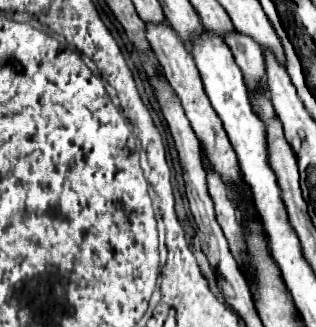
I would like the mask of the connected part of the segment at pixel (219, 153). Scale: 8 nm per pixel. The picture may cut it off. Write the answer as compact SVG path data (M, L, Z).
M166 22L164 24L146 24L146 30L148 30L148 42L152 44L152 50L156 52L156 58L166 74L166 80L170 82L170 86L174 88L174 92L180 96L182 100L182 108L190 120L190 126L192 130L196 132L200 144L204 146L212 166L216 168L216 172L222 174L222 180L224 184L230 188L238 188L240 192L240 170L238 170L238 160L236 160L236 152L224 132L224 126L222 126L222 120L218 118L218 114L214 112L206 92L204 92L204 86L202 86L202 78L200 78L200 72L194 64L194 58L192 54L188 52L186 44L180 40L180 36L176 36L174 28L168 26Z

